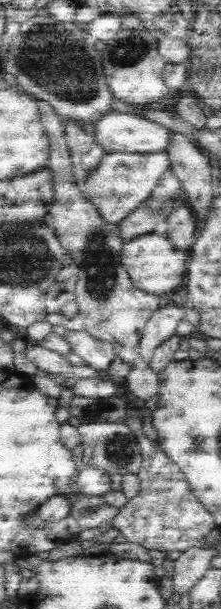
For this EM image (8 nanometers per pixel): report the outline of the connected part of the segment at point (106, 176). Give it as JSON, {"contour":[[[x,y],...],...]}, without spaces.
{"contour":[[[113,152],[101,158],[101,166],[85,180],[77,180],[79,192],[97,208],[99,216],[111,224],[119,224],[131,212],[135,212],[155,190],[159,178],[171,170],[171,160],[167,152],[157,154],[127,154]]]}

